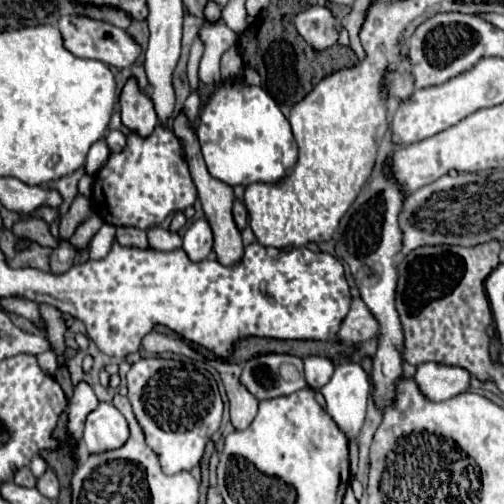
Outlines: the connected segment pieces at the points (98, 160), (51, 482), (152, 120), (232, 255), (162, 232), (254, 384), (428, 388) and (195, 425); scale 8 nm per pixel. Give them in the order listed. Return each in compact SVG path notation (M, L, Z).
M99 140L99 142L95 142L93 146L91 146L91 150L89 150L89 154L87 154L87 162L85 162L85 172L89 174L89 176L93 176L105 162L107 162L107 158L109 158L109 148L107 148L107 144L105 144L105 140Z
M47 468L41 478L37 478L37 490L47 496L47 498L57 498L59 496L59 480L53 468Z
M129 78L119 94L119 112L121 120L129 130L135 130L139 136L149 136L159 122L151 98L141 92L135 78Z
M179 112L177 116L173 116L173 132L177 134L177 138L183 142L183 148L185 148L185 156L187 156L187 164L189 164L189 170L191 170L191 176L193 176L193 182L197 186L197 192L199 192L199 200L203 204L203 210L205 210L205 216L211 224L211 230L213 230L213 240L215 240L215 246L213 250L217 252L217 260L225 266L231 266L235 262L241 260L243 256L243 242L241 242L241 232L237 230L235 222L233 222L233 214L231 214L231 206L233 206L233 186L221 182L221 180L215 180L205 162L203 162L203 156L201 156L201 148L199 148L199 140L197 140L197 134L189 122L189 118L185 116L185 112Z
M153 226L153 228L147 230L147 236L149 236L149 246L155 248L155 250L169 252L169 250L181 248L181 236L175 234L175 232L169 232L165 228Z
M261 354L241 364L241 384L261 402L293 394L307 386L303 360L291 354Z
M427 362L417 368L415 380L429 400L449 400L469 390L471 374L465 368L451 368L445 364Z
M141 358L127 372L127 390L133 414L145 432L145 442L159 456L163 472L177 474L195 468L203 458L209 438L221 424L224 403L215 378L191 362Z

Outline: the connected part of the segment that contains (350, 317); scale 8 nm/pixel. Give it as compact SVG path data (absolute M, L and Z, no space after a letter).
M353 298L351 310L341 324L339 340L347 344L359 344L359 342L375 338L377 332L379 332L379 322L371 314L371 310L363 304L361 298Z

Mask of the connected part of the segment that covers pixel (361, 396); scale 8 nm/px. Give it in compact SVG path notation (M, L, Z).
M355 362L335 366L335 374L321 388L327 402L327 414L335 420L339 430L353 442L365 422L365 408L369 396L369 378Z

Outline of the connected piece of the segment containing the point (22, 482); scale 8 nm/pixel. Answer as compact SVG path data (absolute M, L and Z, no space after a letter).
M19 468L19 472L15 472L13 480L15 480L15 484L19 484L19 486L27 486L27 488L33 488L33 486L35 486L35 476L31 474L29 468Z

